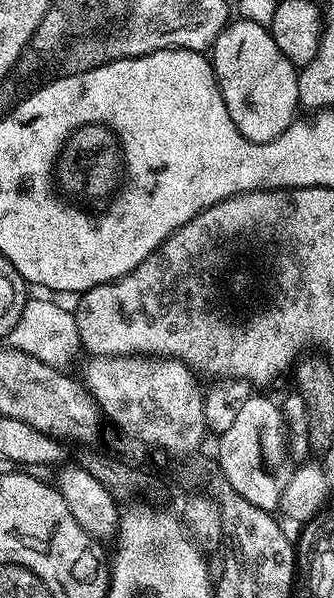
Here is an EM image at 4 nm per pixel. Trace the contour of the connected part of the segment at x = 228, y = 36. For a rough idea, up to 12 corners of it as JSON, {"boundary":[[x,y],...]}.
{"boundary":[[230,20],[211,60],[231,123],[267,143],[298,116],[299,69]]}

